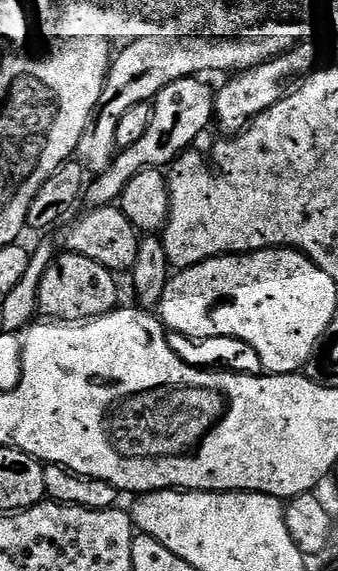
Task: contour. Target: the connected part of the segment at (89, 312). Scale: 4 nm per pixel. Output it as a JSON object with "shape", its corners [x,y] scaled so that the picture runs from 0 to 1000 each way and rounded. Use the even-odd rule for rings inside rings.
{"shape":[[[183,443],[130,478],[112,508],[112,541],[127,553],[160,562],[237,566],[281,559],[352,536],[349,496],[340,476],[260,450]]]}

